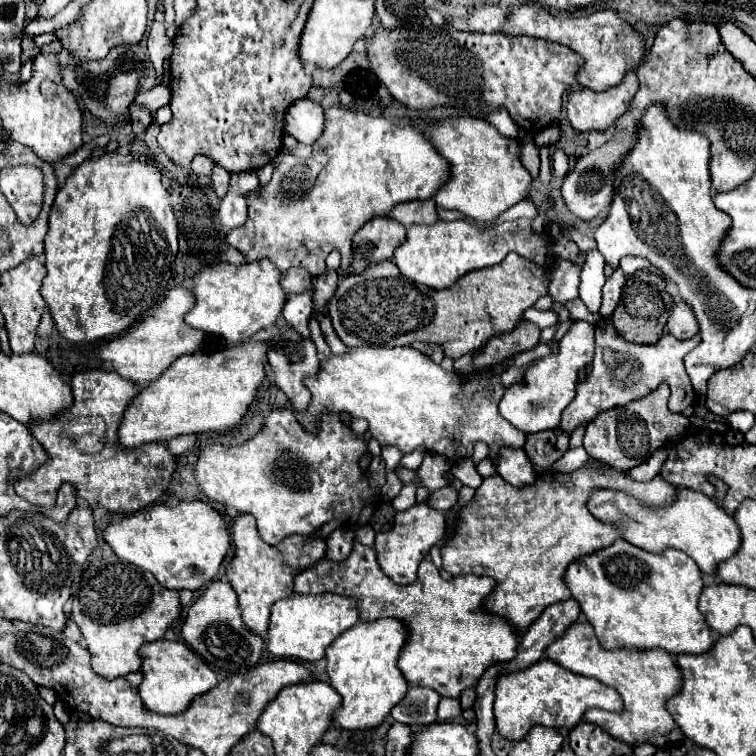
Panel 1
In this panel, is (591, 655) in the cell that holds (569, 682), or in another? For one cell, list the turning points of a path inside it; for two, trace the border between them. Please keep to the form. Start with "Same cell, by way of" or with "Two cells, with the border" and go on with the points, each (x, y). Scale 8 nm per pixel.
Two cells, with the border (544, 657), (551, 659), (554, 663), (564, 667), (564, 669), (598, 679), (604, 685), (614, 687), (622, 696), (623, 703)

